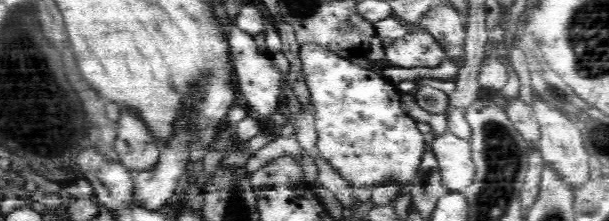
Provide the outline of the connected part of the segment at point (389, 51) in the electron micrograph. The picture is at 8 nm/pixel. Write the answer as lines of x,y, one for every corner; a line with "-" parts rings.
409,32
399,40
393,40
384,50
390,66
428,70
438,68
447,58
437,38
427,32

